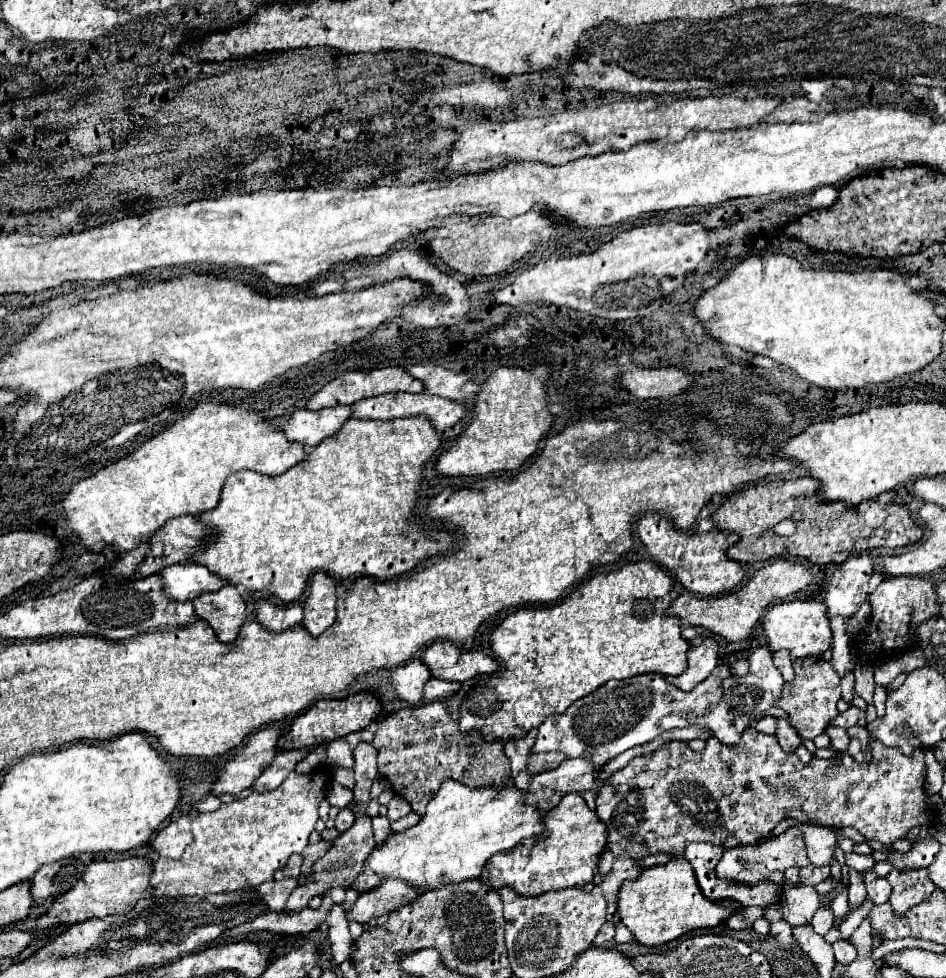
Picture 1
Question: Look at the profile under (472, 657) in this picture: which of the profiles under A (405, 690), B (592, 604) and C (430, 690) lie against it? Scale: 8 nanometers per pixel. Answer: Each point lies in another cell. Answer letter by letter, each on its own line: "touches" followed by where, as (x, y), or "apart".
A: touches (425, 666)
B: touches (498, 666)
C: touches (446, 680)

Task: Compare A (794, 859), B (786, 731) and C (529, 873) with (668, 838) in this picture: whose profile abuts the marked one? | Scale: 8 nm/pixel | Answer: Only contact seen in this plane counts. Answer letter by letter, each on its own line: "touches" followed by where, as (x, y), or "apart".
A: touches (746, 844)
B: touches (782, 746)
C: touches (604, 825)

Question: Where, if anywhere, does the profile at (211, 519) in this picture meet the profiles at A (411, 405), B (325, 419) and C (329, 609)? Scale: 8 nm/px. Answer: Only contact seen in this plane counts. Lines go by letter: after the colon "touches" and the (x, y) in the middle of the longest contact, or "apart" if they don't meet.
A: touches (398, 418)
B: touches (329, 436)
C: touches (314, 574)

